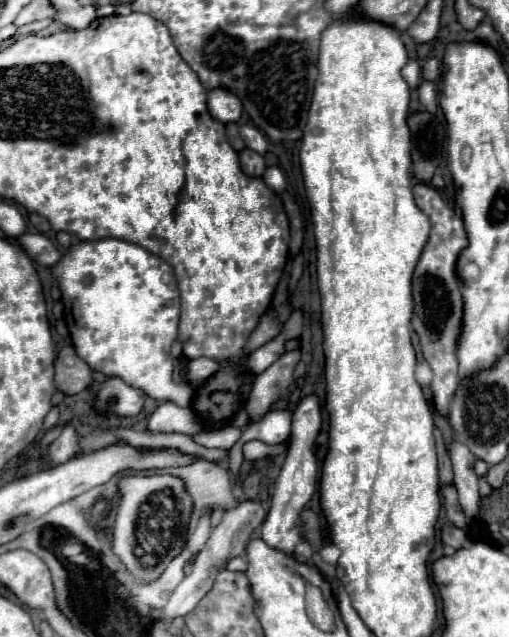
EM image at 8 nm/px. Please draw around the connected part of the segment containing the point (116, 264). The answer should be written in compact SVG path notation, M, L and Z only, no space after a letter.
M98 239L98 241L80 241L80 243L74 243L64 255L62 259L52 267L52 277L56 281L56 285L60 287L62 291L62 303L64 303L64 319L66 319L66 325L70 329L70 335L72 335L72 343L74 343L74 349L78 353L78 357L82 357L90 369L94 371L100 371L104 373L106 377L120 377L124 383L132 385L132 387L138 387L142 389L148 397L152 399L158 399L158 401L172 401L180 407L190 407L190 397L192 397L192 385L188 383L182 383L182 381L172 381L174 379L174 359L170 357L170 345L174 343L174 339L178 337L178 319L180 319L180 293L178 293L178 285L176 285L176 277L174 277L174 271L172 267L162 261L160 257L156 257L154 253L142 249L140 245L134 245L130 241L122 241L122 239Z

